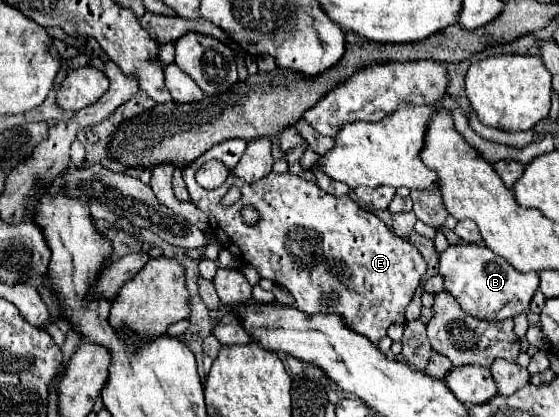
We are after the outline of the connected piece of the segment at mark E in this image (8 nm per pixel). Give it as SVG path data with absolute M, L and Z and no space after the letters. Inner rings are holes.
M243 139L223 141L211 147L207 153L203 153L199 159L195 159L187 169L183 169L183 179L193 205L197 205L209 217L209 225L215 231L217 239L223 243L223 247L229 249L231 255L237 257L241 263L255 267L263 279L271 279L273 283L289 289L289 293L297 301L297 307L303 309L305 313L309 315L339 313L345 319L347 327L369 337L369 341L373 343L377 343L387 335L389 325L405 323L405 307L409 305L415 289L423 281L427 263L423 261L423 257L419 257L419 251L409 241L397 237L379 217L361 209L349 195L333 197L325 193L317 183L309 183L303 177L291 173L281 173L281 175L269 173L267 177L255 183L247 183L231 173L221 187L211 191L197 185L195 173L203 163L207 163L209 159L219 159L229 171L233 171L245 151L245 145L247 141ZM231 185L237 185L243 195L235 205L223 209L221 197L227 193ZM243 207L253 207L259 213L255 225L247 225L241 219Z

